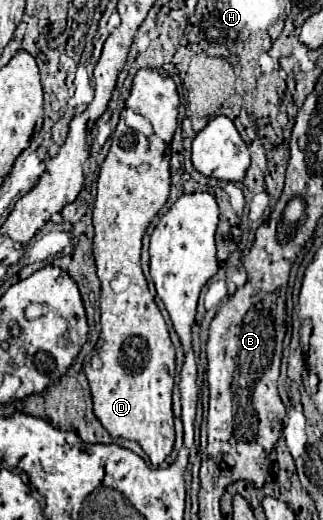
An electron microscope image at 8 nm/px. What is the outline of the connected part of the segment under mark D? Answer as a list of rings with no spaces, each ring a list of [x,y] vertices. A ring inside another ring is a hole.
[[[138,70],[138,74],[134,76],[134,82],[132,82],[132,90],[130,90],[130,96],[126,100],[126,108],[134,110],[136,114],[142,114],[150,124],[152,124],[152,134],[150,136],[144,136],[142,132],[136,132],[132,128],[128,128],[126,124],[118,124],[116,126],[116,132],[112,136],[112,146],[110,146],[110,152],[106,156],[106,160],[102,162],[102,168],[98,174],[98,196],[96,196],[96,204],[94,204],[94,216],[92,216],[92,222],[94,222],[94,258],[96,258],[97,276],[102,282],[102,292],[100,292],[100,324],[102,324],[102,332],[100,332],[100,338],[96,342],[96,352],[98,352],[98,358],[102,360],[102,368],[100,370],[87,369],[87,362],[84,364],[84,372],[90,384],[90,392],[93,402],[93,411],[96,414],[96,418],[100,420],[100,424],[108,430],[110,436],[120,436],[120,438],[126,438],[126,440],[134,440],[142,446],[142,450],[146,452],[146,456],[150,458],[150,464],[152,466],[160,466],[172,452],[172,446],[174,446],[174,418],[172,418],[172,388],[174,388],[174,346],[170,342],[170,336],[168,336],[168,326],[154,302],[154,296],[148,292],[148,284],[146,284],[146,278],[142,274],[142,268],[140,268],[140,250],[142,250],[142,236],[146,232],[146,228],[150,226],[152,218],[160,212],[160,208],[166,204],[168,200],[168,194],[170,194],[170,140],[174,136],[174,130],[176,130],[176,124],[178,124],[178,106],[180,106],[180,96],[178,96],[178,90],[176,90],[176,84],[170,76],[164,76],[160,74],[158,70]]]

